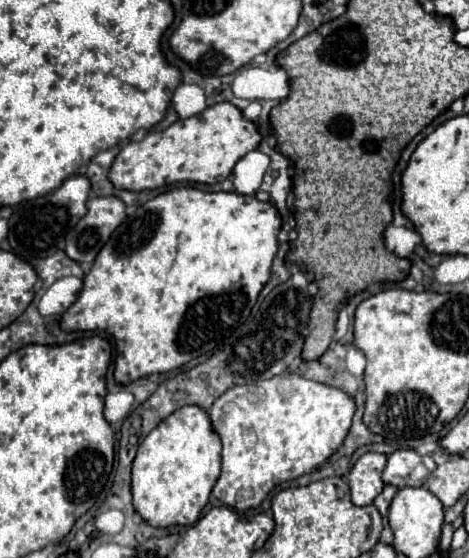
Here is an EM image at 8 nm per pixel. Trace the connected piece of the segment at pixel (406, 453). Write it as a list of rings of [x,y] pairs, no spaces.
[[[396,450],[388,456],[382,470],[382,482],[396,488],[422,486],[434,468],[432,456],[420,456],[414,450]]]

